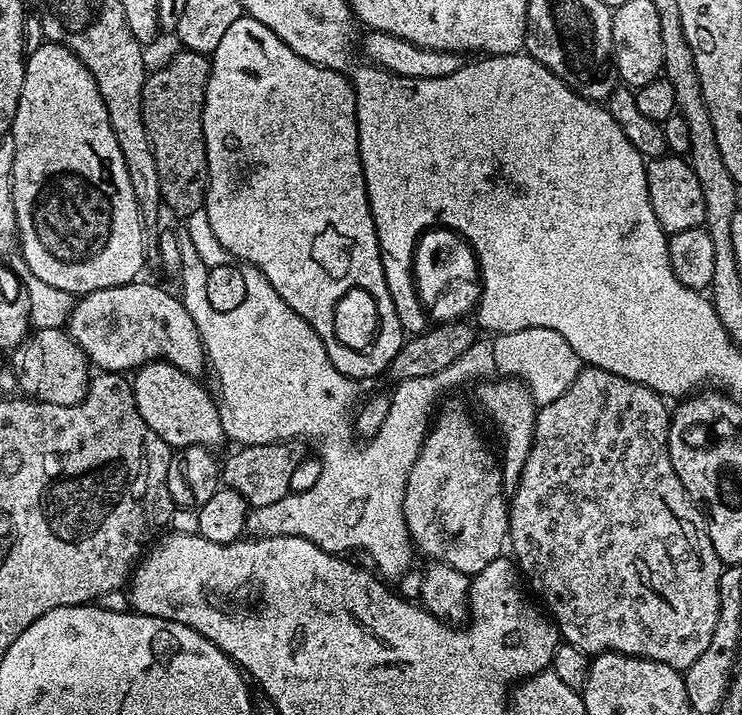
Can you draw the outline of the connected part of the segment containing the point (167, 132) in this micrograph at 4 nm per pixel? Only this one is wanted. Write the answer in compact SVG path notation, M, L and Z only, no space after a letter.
M180 50L169 64L144 77L142 118L158 162L158 186L163 207L179 218L203 209L208 193L208 159L206 138L202 130L202 114L208 75L212 65L202 52Z

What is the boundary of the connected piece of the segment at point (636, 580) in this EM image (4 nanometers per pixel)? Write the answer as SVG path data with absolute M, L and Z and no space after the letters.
M581 367L570 390L566 390L562 398L554 398L554 402L543 405L537 411L530 458L526 458L526 466L522 466L520 480L510 496L507 543L510 545L510 552L512 548L511 555L519 571L526 577L530 588L532 583L531 591L554 617L556 627L560 629L561 637L567 643L578 646L578 650L589 654L621 652L623 656L641 656L683 670L698 662L699 656L706 651L706 646L710 646L710 638L714 638L714 626L718 626L722 565L710 542L705 513L689 496L674 470L674 462L668 449L670 408L664 404L667 404L665 397L638 382L630 382L618 374L610 374L610 370Z

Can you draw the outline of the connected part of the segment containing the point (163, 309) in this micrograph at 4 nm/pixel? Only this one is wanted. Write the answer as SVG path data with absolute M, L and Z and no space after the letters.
M133 282L122 286L110 286L102 290L85 292L72 305L72 313L68 315L66 331L75 344L88 355L89 365L106 372L127 373L147 364L150 360L165 360L178 370L197 378L206 372L204 343L198 334L198 326L194 326L194 318L190 318L190 310L186 310L179 295L167 292L156 284L140 284Z

